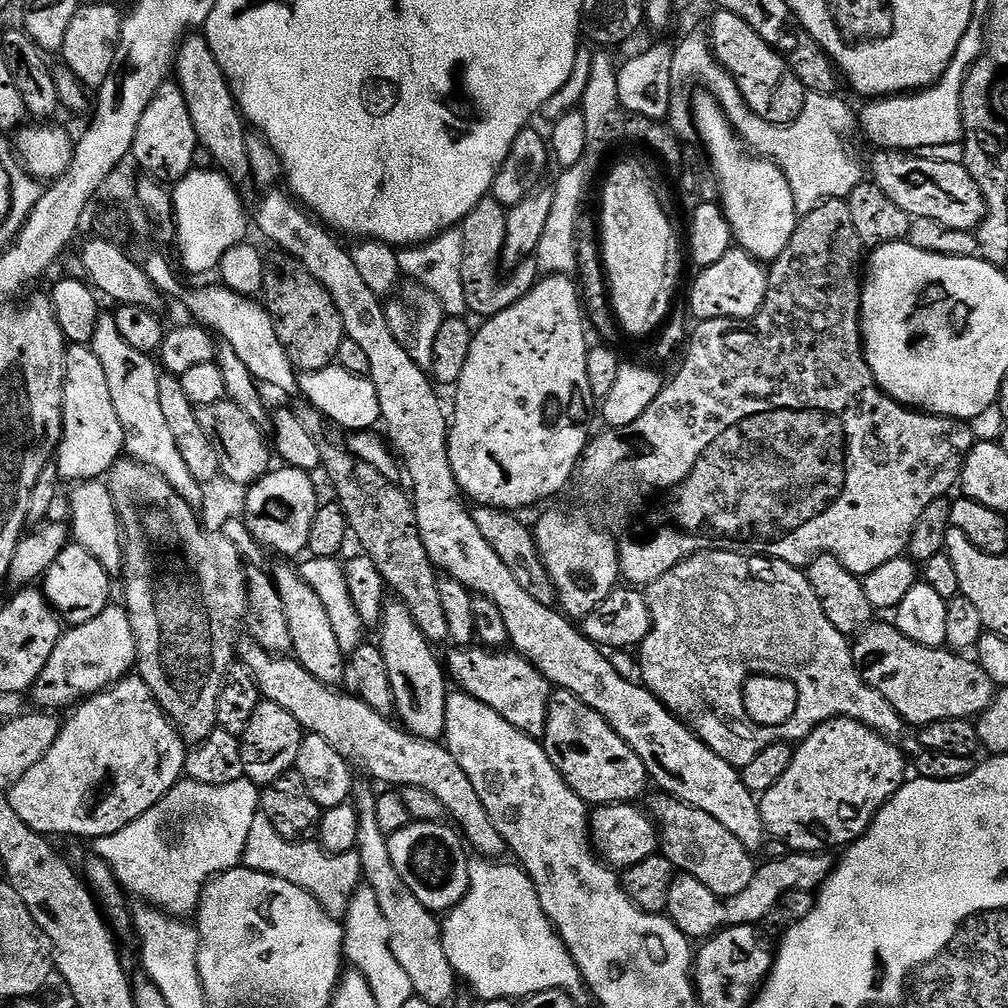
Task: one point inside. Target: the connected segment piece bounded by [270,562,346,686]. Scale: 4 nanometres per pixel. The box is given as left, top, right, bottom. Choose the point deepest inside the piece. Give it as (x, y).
(315, 646)

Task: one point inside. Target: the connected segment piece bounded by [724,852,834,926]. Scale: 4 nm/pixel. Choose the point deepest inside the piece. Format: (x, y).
(773, 880)

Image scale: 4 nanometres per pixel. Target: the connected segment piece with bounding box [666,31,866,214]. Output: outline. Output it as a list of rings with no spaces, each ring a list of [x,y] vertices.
[[[704,31],[690,33],[680,44],[675,45],[673,54],[673,90],[670,98],[667,127],[681,141],[687,142],[696,136],[692,122],[692,97],[688,92],[691,84],[700,84],[703,91],[715,96],[728,115],[740,139],[749,149],[757,148],[759,155],[773,160],[786,174],[790,190],[794,190],[794,206],[797,213],[814,210],[827,200],[847,200],[848,196],[865,179],[866,172],[860,169],[852,148],[844,139],[857,131],[857,109],[840,100],[839,95],[807,93],[804,98],[804,112],[792,124],[771,124],[748,108],[734,78],[716,61],[712,53],[709,35]]]

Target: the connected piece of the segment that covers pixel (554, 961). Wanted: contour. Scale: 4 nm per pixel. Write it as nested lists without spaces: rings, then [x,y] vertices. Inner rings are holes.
[[[476,858],[469,863],[468,866],[468,893],[464,895],[455,908],[447,913],[446,919],[442,924],[442,931],[445,937],[452,938],[456,931],[460,931],[460,940],[464,944],[472,944],[472,972],[480,980],[496,980],[496,984],[500,988],[504,988],[503,995],[508,998],[523,998],[533,996],[535,992],[542,990],[558,990],[561,988],[563,992],[568,993],[568,997],[576,1003],[577,1006],[583,1005],[585,996],[586,1000],[586,985],[584,979],[580,977],[578,966],[574,962],[574,958],[568,952],[567,946],[561,942],[559,936],[556,935],[556,930],[546,918],[542,906],[538,902],[538,894],[534,890],[534,882],[530,882],[530,878],[524,872],[524,869],[517,866],[515,863],[500,864],[504,862],[493,862],[488,858]]]

